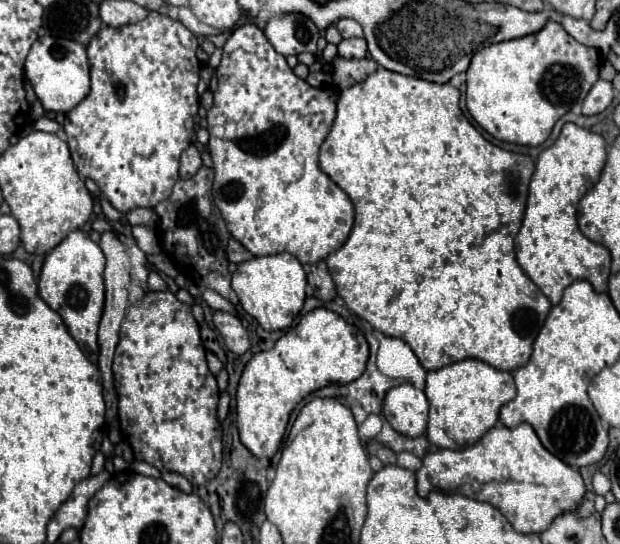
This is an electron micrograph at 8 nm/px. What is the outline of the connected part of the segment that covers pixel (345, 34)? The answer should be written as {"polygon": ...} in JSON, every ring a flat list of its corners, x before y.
{"polygon":[[342,18,336,22,338,32,342,34,342,38,354,38,354,36,362,36,362,26,352,20,352,18]]}

